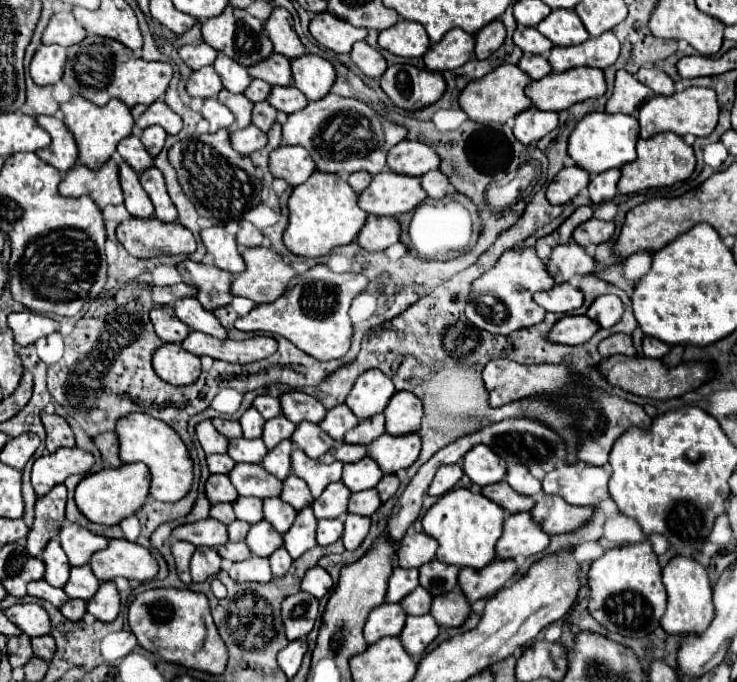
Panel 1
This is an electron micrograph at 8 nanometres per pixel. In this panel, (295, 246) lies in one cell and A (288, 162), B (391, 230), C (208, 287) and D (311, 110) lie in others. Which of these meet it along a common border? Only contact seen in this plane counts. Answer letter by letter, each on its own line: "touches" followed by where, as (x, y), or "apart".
A: touches (305, 180)
B: touches (361, 228)
C: apart
D: touches (331, 173)

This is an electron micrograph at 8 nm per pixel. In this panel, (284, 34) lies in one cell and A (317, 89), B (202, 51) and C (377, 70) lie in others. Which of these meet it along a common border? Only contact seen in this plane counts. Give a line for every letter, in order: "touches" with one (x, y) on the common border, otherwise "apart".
A: touches (299, 56)
B: apart
C: apart

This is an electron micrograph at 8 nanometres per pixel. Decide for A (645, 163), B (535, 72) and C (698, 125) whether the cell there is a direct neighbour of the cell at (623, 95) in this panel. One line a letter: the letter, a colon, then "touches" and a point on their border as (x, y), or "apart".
A: apart
B: apart
C: touches (644, 102)

